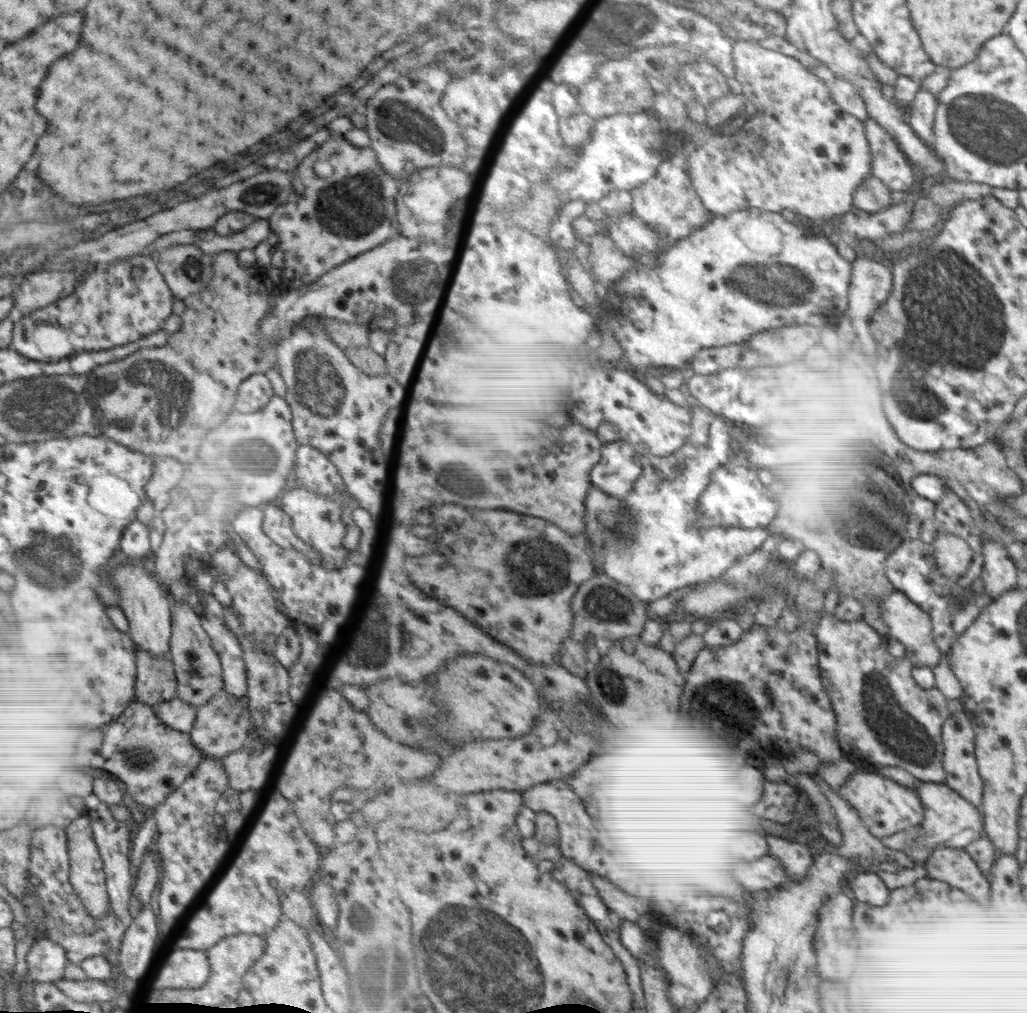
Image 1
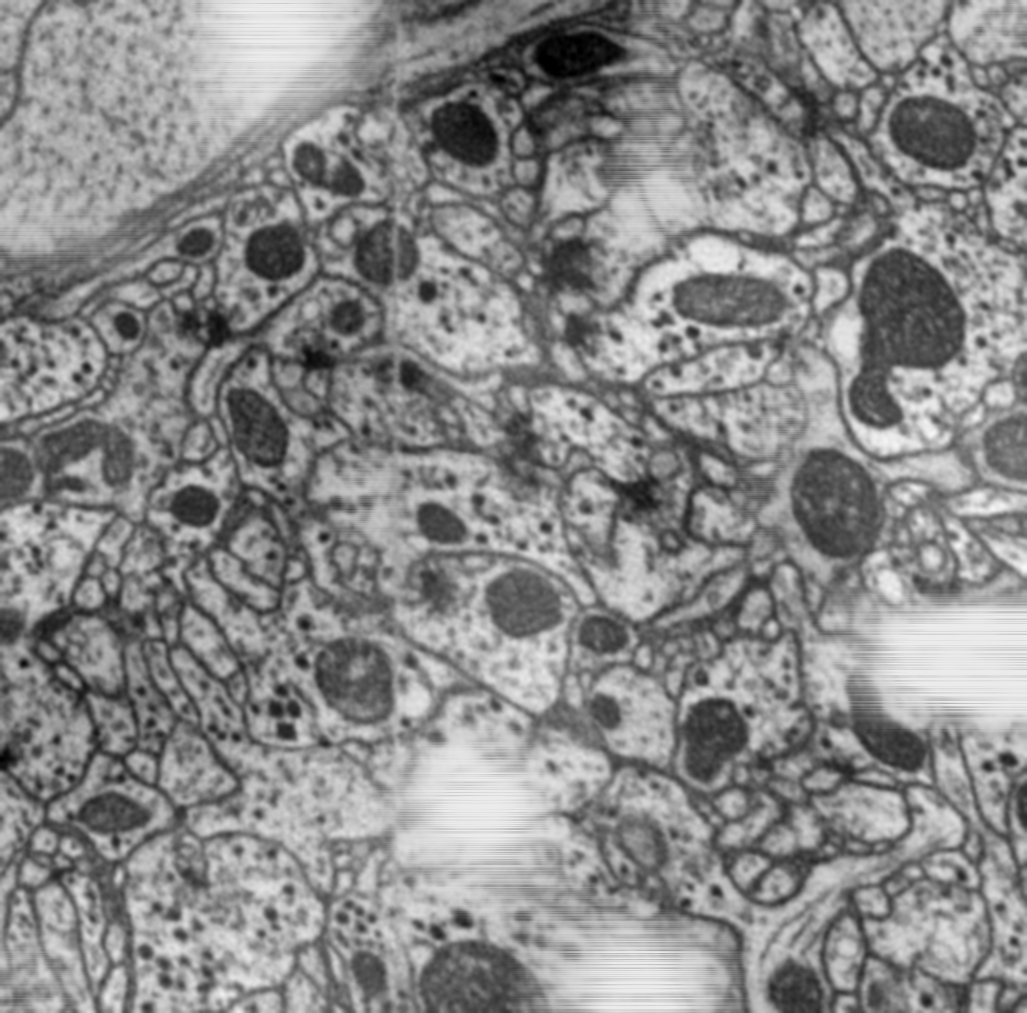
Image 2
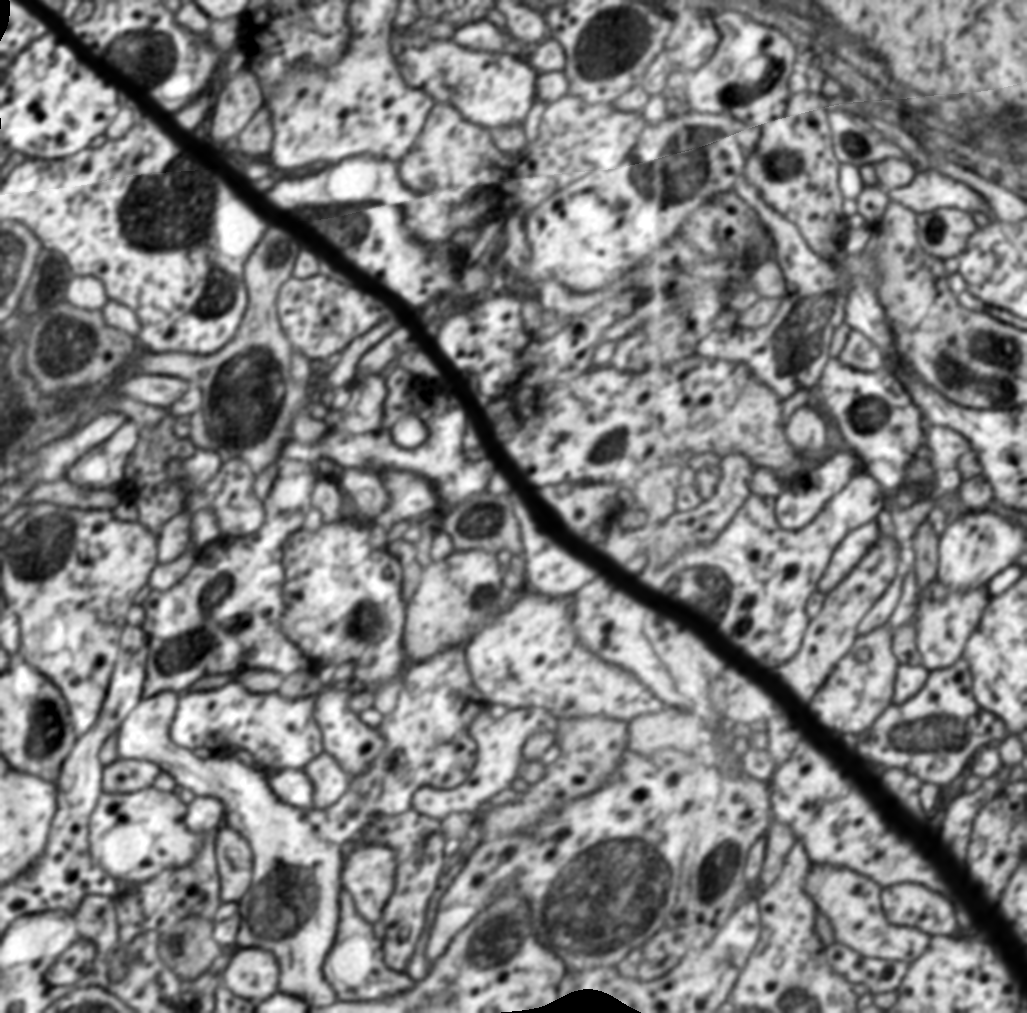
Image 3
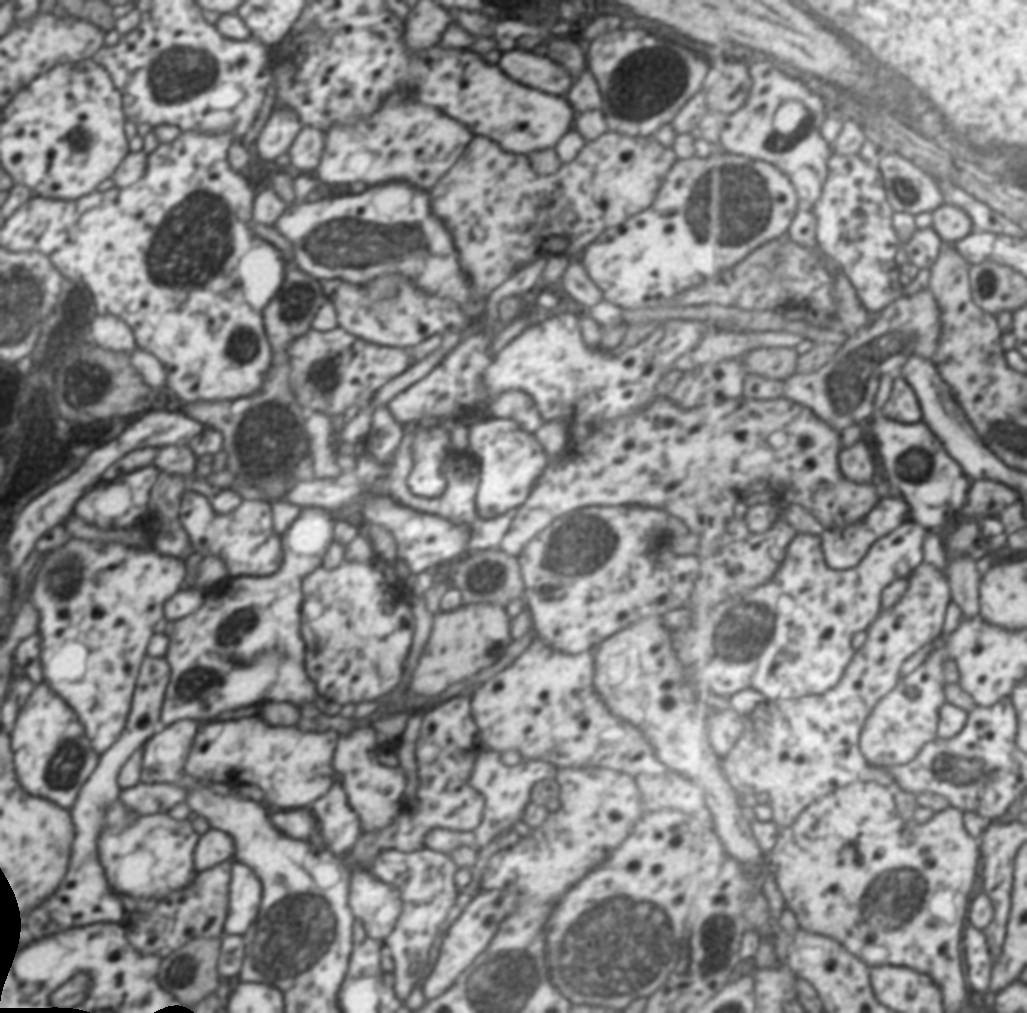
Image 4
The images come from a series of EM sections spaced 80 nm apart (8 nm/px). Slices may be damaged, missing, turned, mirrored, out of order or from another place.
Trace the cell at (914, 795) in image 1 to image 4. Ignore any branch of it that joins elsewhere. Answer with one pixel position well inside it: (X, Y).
(292, 768)

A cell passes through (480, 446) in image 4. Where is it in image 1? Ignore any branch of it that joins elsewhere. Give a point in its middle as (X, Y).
(621, 468)

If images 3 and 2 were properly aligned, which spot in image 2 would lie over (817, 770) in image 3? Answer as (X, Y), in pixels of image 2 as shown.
(283, 895)

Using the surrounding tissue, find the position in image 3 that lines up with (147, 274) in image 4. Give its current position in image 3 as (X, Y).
(123, 232)

